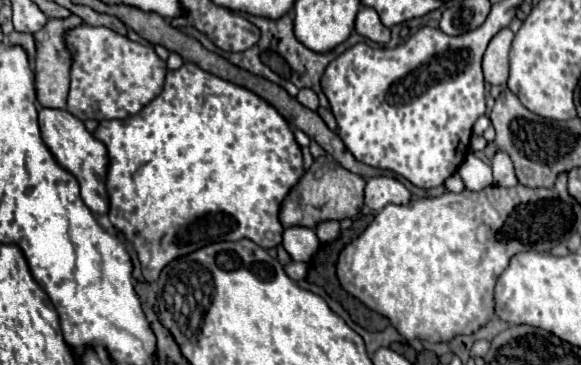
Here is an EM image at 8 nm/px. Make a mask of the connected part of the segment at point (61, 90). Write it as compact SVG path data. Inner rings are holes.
M70 16L66 20L52 18L48 24L34 32L36 40L36 70L34 70L34 86L36 86L36 98L40 106L46 108L64 108L66 106L66 96L68 96L68 86L70 86L70 52L64 42L64 30L82 24L78 16Z

